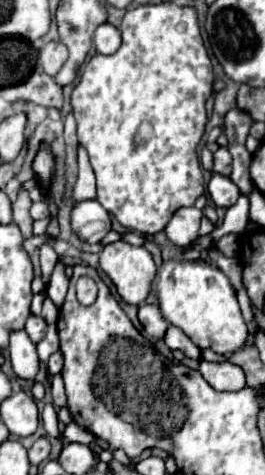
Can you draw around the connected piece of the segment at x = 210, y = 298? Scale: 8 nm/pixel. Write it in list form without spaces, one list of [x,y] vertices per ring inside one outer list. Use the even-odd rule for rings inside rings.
[[[202,259],[162,261],[162,265],[156,271],[152,289],[158,297],[162,317],[170,325],[180,327],[202,349],[212,349],[216,353],[234,353],[244,347],[248,329],[240,315],[236,291],[218,267],[204,263]]]

